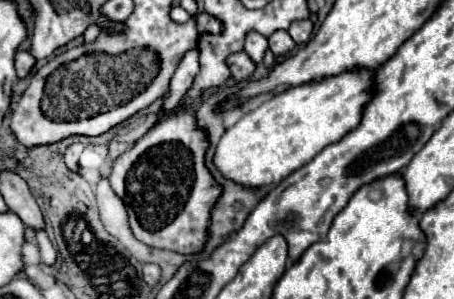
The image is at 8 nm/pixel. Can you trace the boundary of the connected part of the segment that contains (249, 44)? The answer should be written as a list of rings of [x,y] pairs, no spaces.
[[[250,31],[248,37],[246,37],[246,45],[244,45],[244,51],[250,55],[250,59],[254,63],[262,63],[266,49],[268,49],[268,39],[262,37],[260,33]]]

